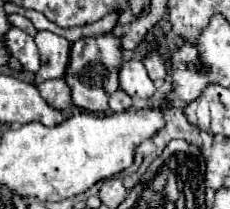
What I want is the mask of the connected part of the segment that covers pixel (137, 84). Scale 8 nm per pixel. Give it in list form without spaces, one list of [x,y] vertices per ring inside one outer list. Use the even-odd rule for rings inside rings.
[[[136,59],[122,63],[122,67],[120,67],[120,87],[130,97],[136,97],[136,99],[150,99],[156,91],[152,79],[146,73],[146,67]]]

